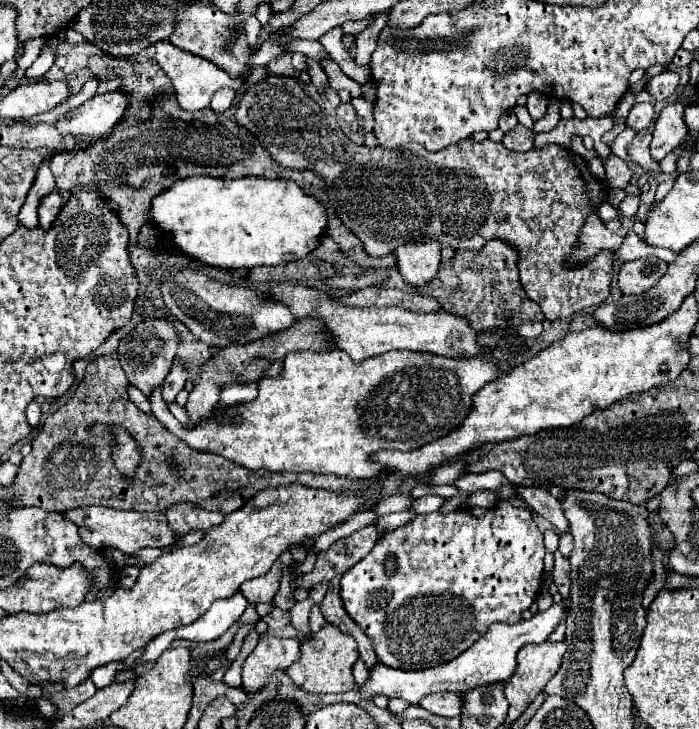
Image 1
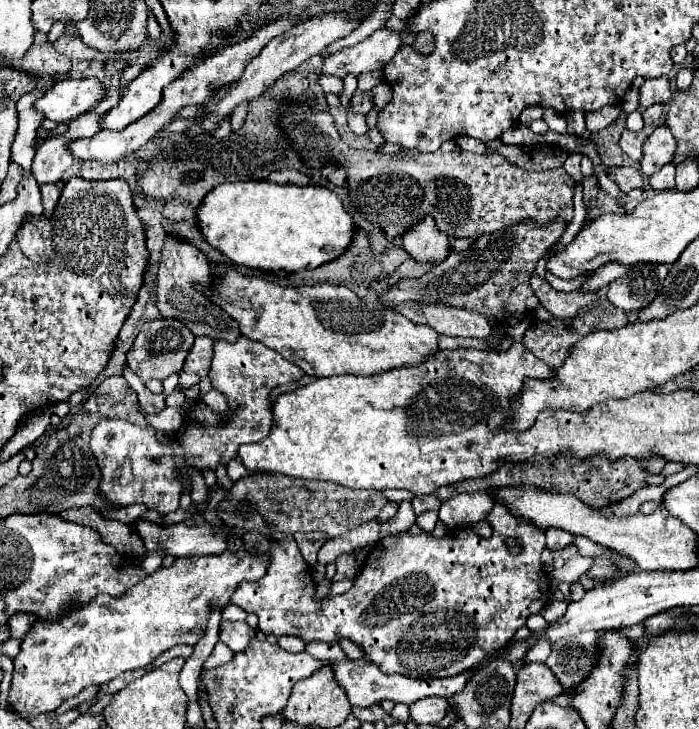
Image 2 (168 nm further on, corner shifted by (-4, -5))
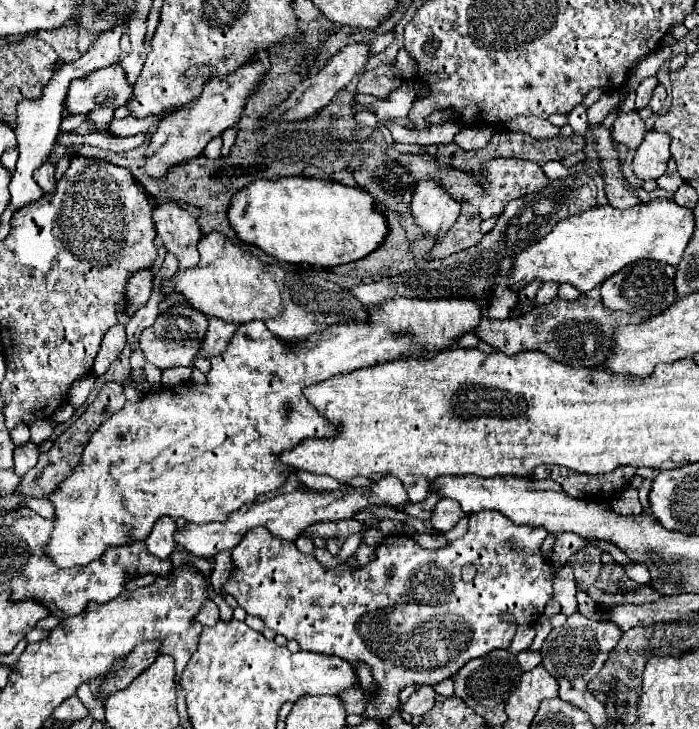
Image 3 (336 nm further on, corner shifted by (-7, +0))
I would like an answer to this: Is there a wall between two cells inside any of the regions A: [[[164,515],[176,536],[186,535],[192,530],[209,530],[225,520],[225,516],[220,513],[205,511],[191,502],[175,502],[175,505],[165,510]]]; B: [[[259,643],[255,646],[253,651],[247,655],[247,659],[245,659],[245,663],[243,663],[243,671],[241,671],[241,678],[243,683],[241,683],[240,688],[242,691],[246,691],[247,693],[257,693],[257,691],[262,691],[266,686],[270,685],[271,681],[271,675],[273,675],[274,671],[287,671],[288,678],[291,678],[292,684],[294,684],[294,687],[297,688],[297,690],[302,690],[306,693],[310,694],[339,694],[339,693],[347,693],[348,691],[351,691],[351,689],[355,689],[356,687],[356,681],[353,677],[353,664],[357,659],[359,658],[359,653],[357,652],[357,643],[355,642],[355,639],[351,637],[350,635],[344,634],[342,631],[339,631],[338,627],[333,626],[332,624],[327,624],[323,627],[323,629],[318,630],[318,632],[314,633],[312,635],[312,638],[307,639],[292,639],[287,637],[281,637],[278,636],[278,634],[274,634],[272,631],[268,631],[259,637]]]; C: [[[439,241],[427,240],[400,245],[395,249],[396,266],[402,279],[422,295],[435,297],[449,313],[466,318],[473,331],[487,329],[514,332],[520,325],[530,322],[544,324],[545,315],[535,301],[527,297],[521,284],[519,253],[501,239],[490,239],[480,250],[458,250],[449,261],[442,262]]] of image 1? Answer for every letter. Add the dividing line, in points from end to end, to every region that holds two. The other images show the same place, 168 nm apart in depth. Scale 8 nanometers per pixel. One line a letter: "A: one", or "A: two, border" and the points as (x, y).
A: one
B: two, border (301, 639), (299, 641), (301, 656), (285, 670)
C: two, border (442, 262), (425, 284), (414, 288)

